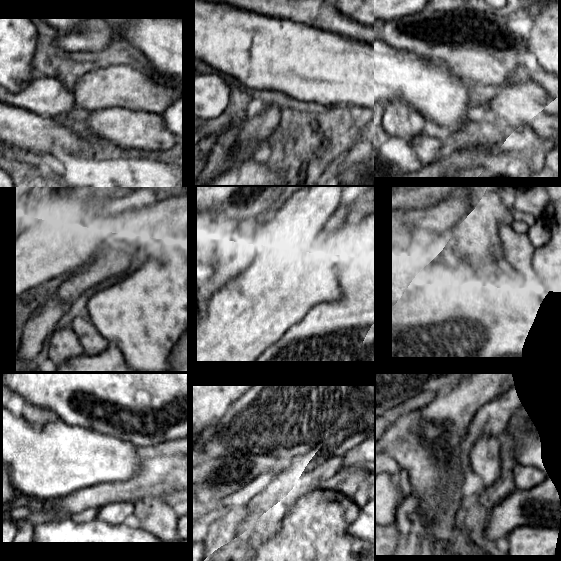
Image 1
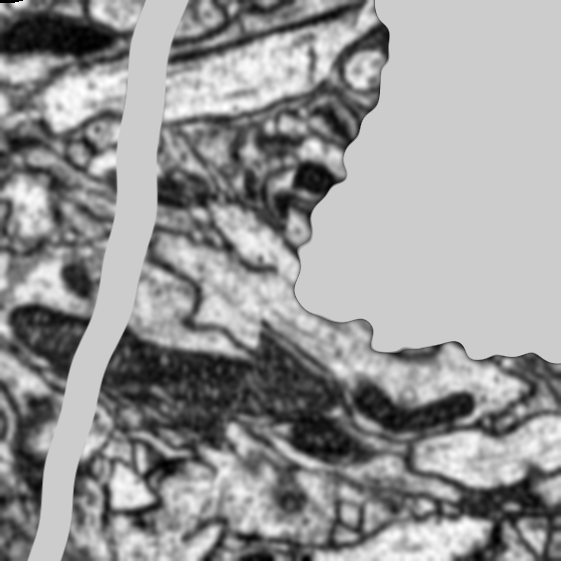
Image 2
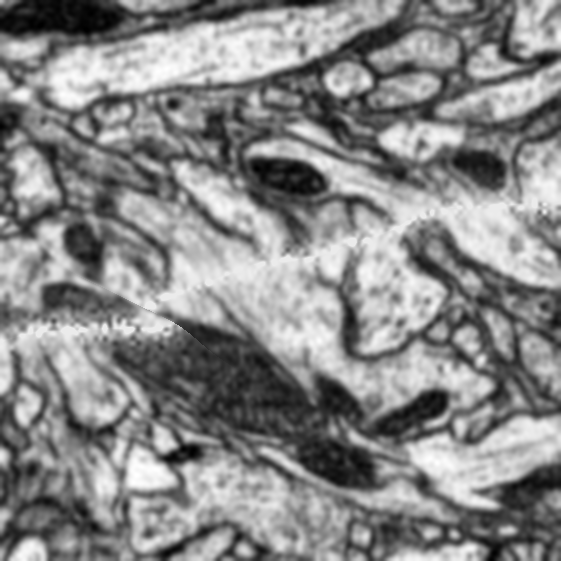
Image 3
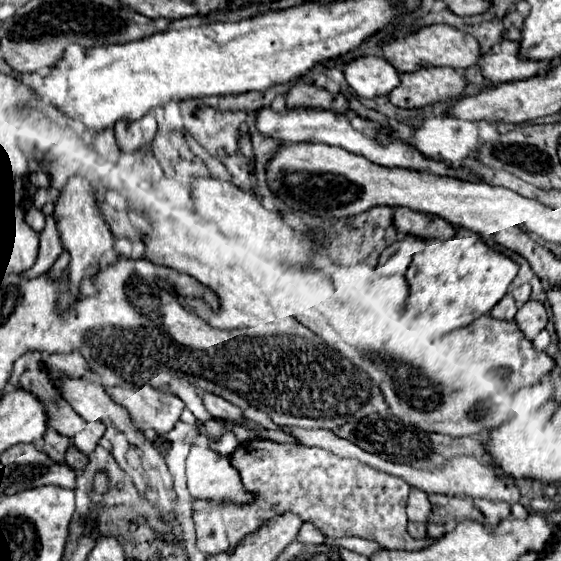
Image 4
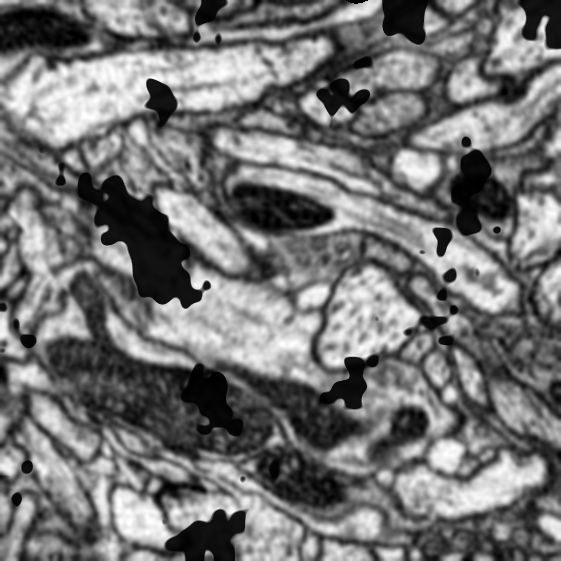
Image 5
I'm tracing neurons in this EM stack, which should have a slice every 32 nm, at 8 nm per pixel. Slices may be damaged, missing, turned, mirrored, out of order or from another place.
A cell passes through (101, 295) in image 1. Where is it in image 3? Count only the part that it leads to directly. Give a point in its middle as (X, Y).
(391, 303)

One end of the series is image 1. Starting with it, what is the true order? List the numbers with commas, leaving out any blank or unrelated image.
1, 2, 3, 4, 5

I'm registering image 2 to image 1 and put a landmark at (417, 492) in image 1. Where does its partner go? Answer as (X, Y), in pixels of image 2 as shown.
(85, 473)

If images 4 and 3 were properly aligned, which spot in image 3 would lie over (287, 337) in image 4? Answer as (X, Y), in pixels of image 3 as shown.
(217, 332)

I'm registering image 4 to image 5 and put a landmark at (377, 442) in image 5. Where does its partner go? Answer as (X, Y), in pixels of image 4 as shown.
(479, 403)

